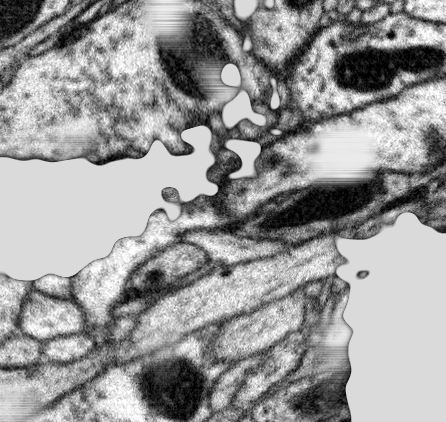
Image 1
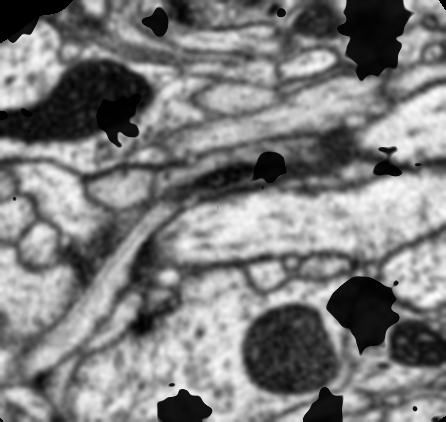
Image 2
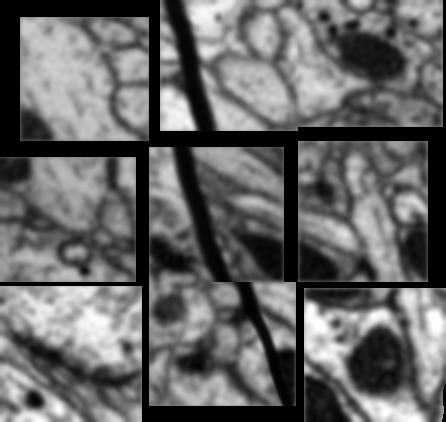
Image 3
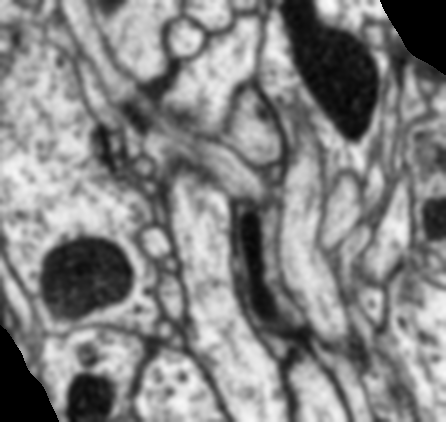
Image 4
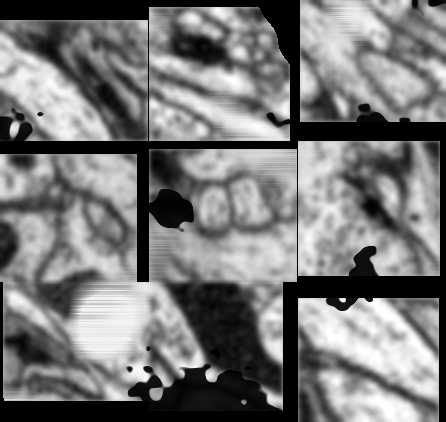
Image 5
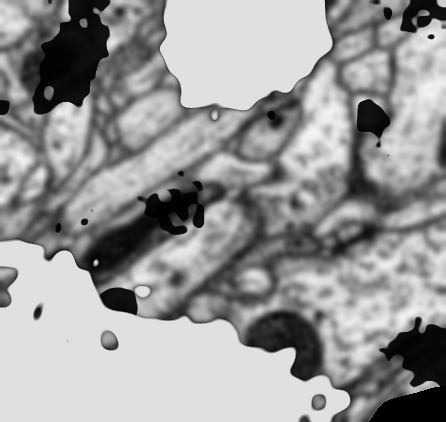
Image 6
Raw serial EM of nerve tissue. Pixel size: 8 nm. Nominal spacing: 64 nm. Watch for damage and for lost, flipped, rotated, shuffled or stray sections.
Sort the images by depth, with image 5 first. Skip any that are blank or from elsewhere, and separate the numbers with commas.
5, 2, 4, 6, 1, 3

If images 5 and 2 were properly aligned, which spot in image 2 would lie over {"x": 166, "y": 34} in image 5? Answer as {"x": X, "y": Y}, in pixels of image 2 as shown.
{"x": 219, "y": 14}

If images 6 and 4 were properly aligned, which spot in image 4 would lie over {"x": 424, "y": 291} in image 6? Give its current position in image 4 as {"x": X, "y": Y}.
{"x": 19, "y": 139}

